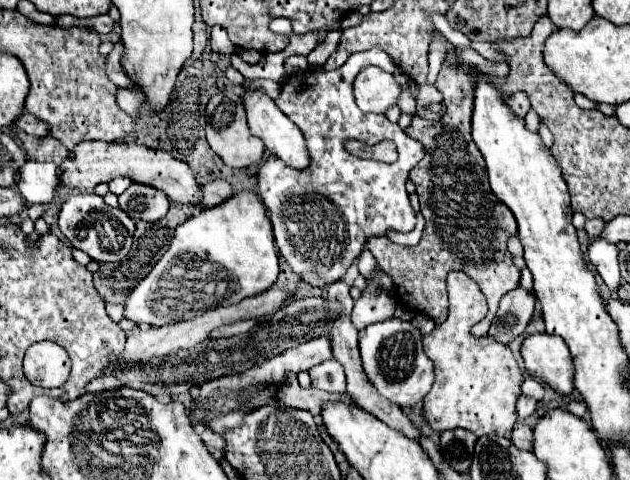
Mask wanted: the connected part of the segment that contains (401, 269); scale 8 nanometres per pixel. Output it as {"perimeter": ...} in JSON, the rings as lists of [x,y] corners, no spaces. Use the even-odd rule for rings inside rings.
{"perimeter":[[[444,62],[436,78],[436,88],[444,96],[446,112],[438,120],[414,114],[412,124],[406,130],[408,136],[418,138],[426,146],[426,156],[410,170],[410,180],[416,184],[416,194],[422,204],[420,208],[426,218],[426,230],[420,244],[406,248],[394,244],[386,236],[372,236],[366,248],[372,252],[378,266],[394,280],[398,294],[406,296],[400,300],[412,310],[428,314],[436,324],[442,324],[448,316],[448,272],[464,270],[472,276],[490,302],[486,318],[471,329],[473,336],[482,337],[488,334],[500,298],[520,284],[520,270],[514,266],[512,254],[506,250],[506,240],[516,234],[514,214],[492,194],[486,180],[484,158],[476,152],[476,144],[470,136],[474,80],[476,74],[472,74],[472,70],[466,72],[466,66],[460,66],[458,62]],[[460,134],[464,142],[460,142]]]}

